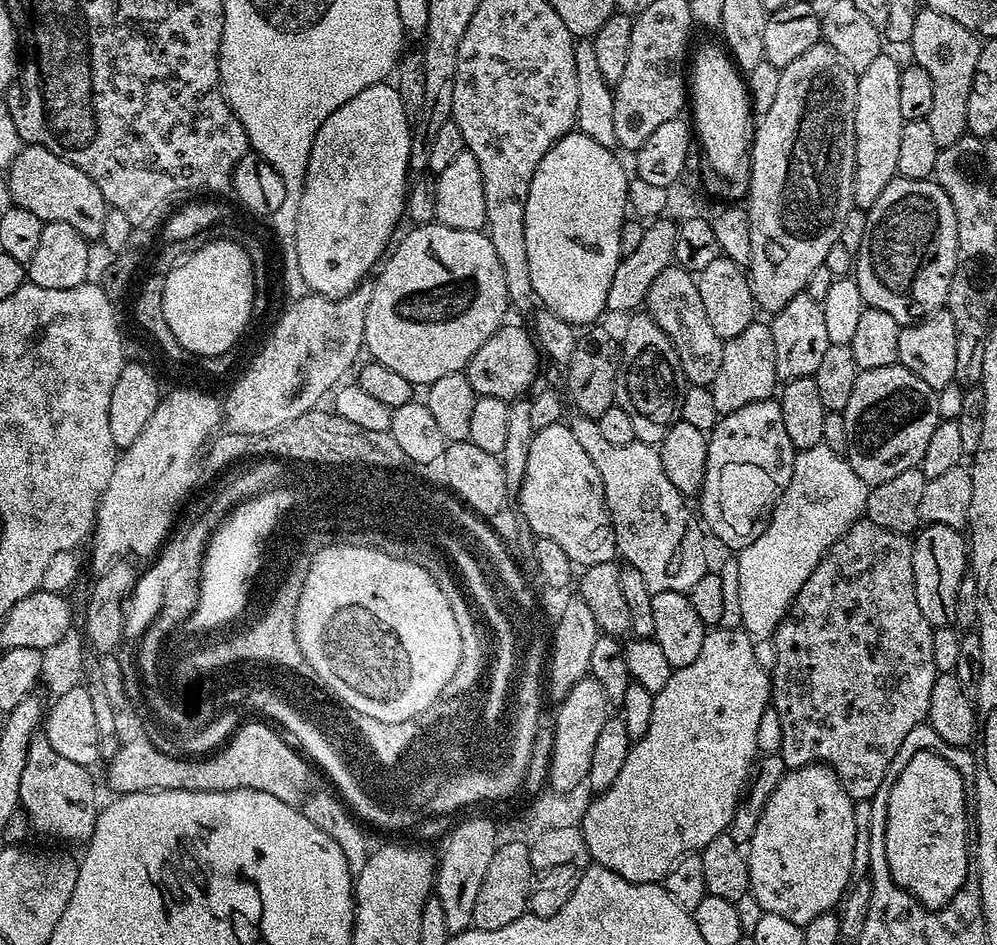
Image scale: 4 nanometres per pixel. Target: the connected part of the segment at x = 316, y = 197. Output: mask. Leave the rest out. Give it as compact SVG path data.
M385 82L362 90L362 94L354 94L350 102L342 102L342 106L338 106L322 126L318 126L314 142L308 145L308 177L302 180L304 193L297 216L298 263L309 293L328 296L332 300L349 296L359 284L365 283L367 276L364 275L368 271L371 273L389 251L397 235L396 223L406 216L413 134L408 119L410 113L404 107L398 90Z

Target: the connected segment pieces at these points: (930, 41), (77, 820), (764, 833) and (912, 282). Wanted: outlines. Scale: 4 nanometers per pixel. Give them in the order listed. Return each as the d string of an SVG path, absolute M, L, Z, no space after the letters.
M921 7L914 22L914 34L910 41L911 59L922 66L922 70L930 74L930 82L934 82L934 102L927 121L930 131L934 133L934 142L938 142L940 149L954 146L954 142L968 132L966 105L970 103L970 86L974 82L981 43L981 37L975 32L966 30L966 26L958 26L954 18L938 14L938 10Z
M33 739L20 787L20 808L27 814L29 825L52 840L80 845L87 842L96 825L98 811L96 784L88 772L91 771L85 765L62 758L47 739Z
M818 763L807 764L801 768L785 771L784 777L778 782L778 786L774 790L774 794L770 794L770 798L762 810L762 818L758 818L758 826L754 826L754 834L749 838L746 845L748 873L750 874L748 887L750 893L757 899L758 906L761 907L762 912L779 914L782 918L787 918L790 922L803 926L814 922L814 918L818 918L818 914L826 914L833 911L843 901L854 880L852 867L856 864L856 808L857 805L850 798L850 794L846 794L846 790L842 786L835 768L827 764Z
M902 175L878 194L878 202L867 209L866 234L860 251L854 256L854 279L865 305L886 310L902 326L914 324L925 316L941 311L948 303L950 282L958 262L958 222L954 218L954 206L935 179L911 180Z

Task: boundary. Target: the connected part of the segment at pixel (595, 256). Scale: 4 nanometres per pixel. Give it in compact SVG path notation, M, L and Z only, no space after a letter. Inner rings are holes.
M573 130L567 136L563 136L555 146L548 151L546 158L538 162L538 170L534 170L534 178L530 182L530 194L526 198L526 255L530 258L530 282L534 286L534 294L537 301L547 311L558 314L566 322L573 326L592 326L597 323L600 315L605 315L608 307L608 295L610 294L610 282L614 282L614 270L618 270L622 259L620 247L618 246L618 234L622 230L628 206L628 181L629 173L624 173L624 168L620 165L617 153L611 148L599 145L598 142L588 137L582 131Z

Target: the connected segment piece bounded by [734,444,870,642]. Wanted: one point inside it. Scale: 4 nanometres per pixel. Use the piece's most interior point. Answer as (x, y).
(825, 497)

